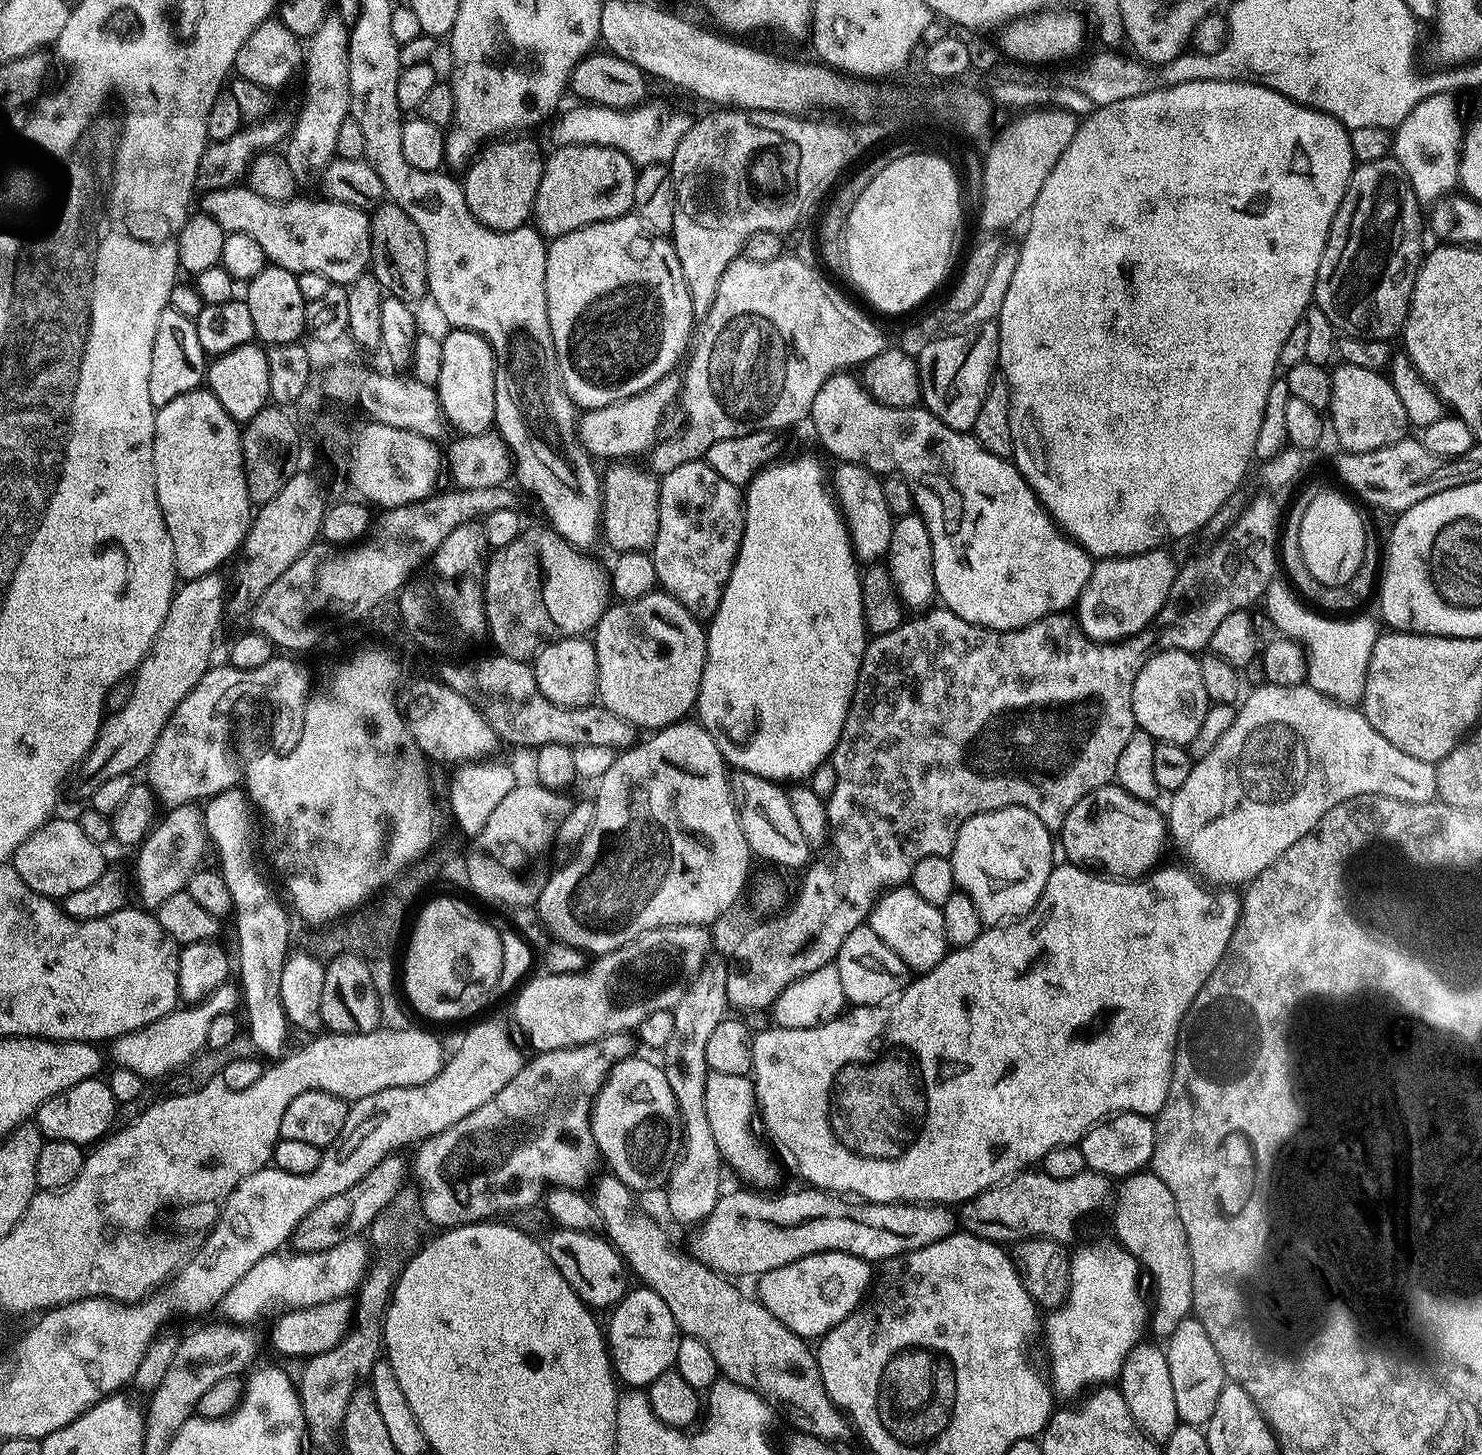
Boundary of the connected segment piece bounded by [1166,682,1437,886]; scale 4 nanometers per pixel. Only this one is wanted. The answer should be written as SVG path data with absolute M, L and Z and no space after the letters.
M1264 682L1261 685L1261 688L1254 689L1252 693L1249 691L1243 697L1242 703L1236 708L1234 726L1230 726L1230 730L1226 730L1226 734L1222 734L1222 738L1218 738L1218 746L1214 746L1214 750L1210 750L1210 754L1206 754L1206 758L1193 763L1184 785L1178 786L1178 790L1171 793L1172 805L1169 806L1168 812L1166 808L1166 828L1171 839L1173 836L1177 846L1182 851L1188 852L1189 862L1187 861L1187 863L1205 881L1213 880L1213 882L1208 882L1213 885L1220 884L1216 886L1247 885L1258 874L1262 874L1262 870L1266 870L1272 865L1283 852L1290 850L1290 846L1294 846L1294 842L1298 842L1303 836L1311 836L1320 825L1320 819L1331 808L1347 800L1352 800L1355 796L1389 796L1415 804L1430 804L1437 799L1436 765L1422 762L1422 758L1413 758L1412 755L1406 754L1406 750L1398 750L1398 746L1394 746L1394 742L1386 742L1386 738L1382 738L1382 734L1378 734L1378 730L1374 730L1374 726L1370 726L1370 722L1359 707L1339 704L1326 694L1309 688L1307 683L1298 686L1274 686Z

